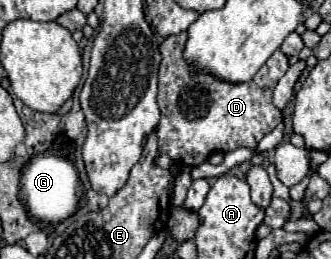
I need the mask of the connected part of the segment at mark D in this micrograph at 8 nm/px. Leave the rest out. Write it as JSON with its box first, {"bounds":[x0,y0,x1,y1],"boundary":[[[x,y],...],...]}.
{"bounds":[155,33,289,167],"boundary":[[[179,33],[179,35],[165,37],[165,41],[159,45],[159,51],[163,57],[161,65],[159,65],[159,93],[157,93],[161,121],[155,129],[157,139],[159,139],[159,153],[167,153],[175,163],[181,163],[185,167],[199,167],[215,151],[229,153],[237,147],[249,147],[255,151],[261,137],[267,135],[269,131],[273,131],[281,119],[281,111],[271,103],[271,95],[273,95],[277,81],[289,69],[287,57],[283,55],[283,51],[275,51],[251,81],[233,85],[233,83],[219,81],[211,75],[195,73],[193,69],[189,69],[189,65],[183,59],[185,41],[187,41],[187,33]]]}

